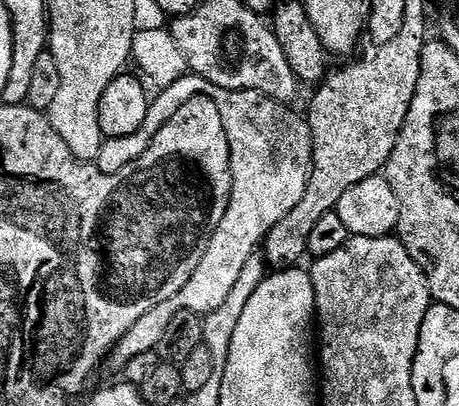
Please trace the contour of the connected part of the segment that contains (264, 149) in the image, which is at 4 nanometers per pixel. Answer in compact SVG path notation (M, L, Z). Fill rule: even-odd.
M186 73L182 79L175 81L175 85L160 88L156 94L152 96L143 125L139 125L131 137L115 137L102 142L99 157L95 160L98 169L108 175L119 173L119 169L143 157L155 133L159 133L159 129L163 129L163 125L171 121L171 117L175 117L175 113L179 113L187 101L191 101L191 97L209 95L215 105L219 105L219 117L223 117L223 129L227 129L233 188L227 213L223 221L213 228L213 234L208 236L205 255L199 261L191 281L187 281L187 285L183 285L175 297L155 305L151 313L139 317L139 321L127 329L111 352L111 360L117 369L124 369L135 357L139 357L139 353L156 351L175 313L194 311L196 315L204 316L223 305L243 265L247 265L249 258L258 252L266 233L279 225L279 221L283 221L283 217L287 217L287 213L291 213L299 201L303 201L309 174L313 171L313 138L309 121L304 114L296 115L292 106L258 91L219 89L211 85L211 81L192 73Z

